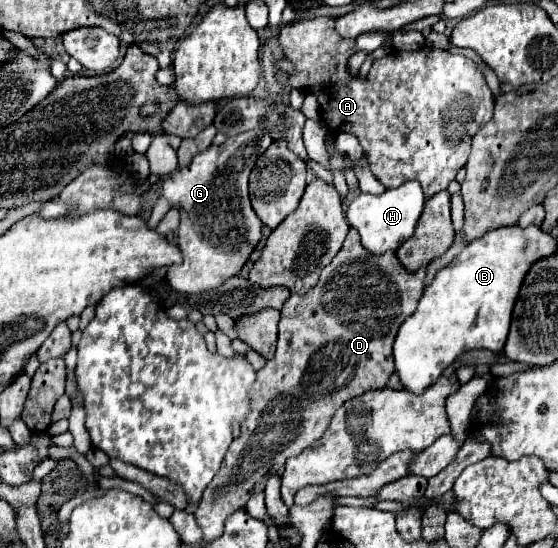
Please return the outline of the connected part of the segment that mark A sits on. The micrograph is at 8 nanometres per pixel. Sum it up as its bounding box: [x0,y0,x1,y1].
[280,16,494,198]

